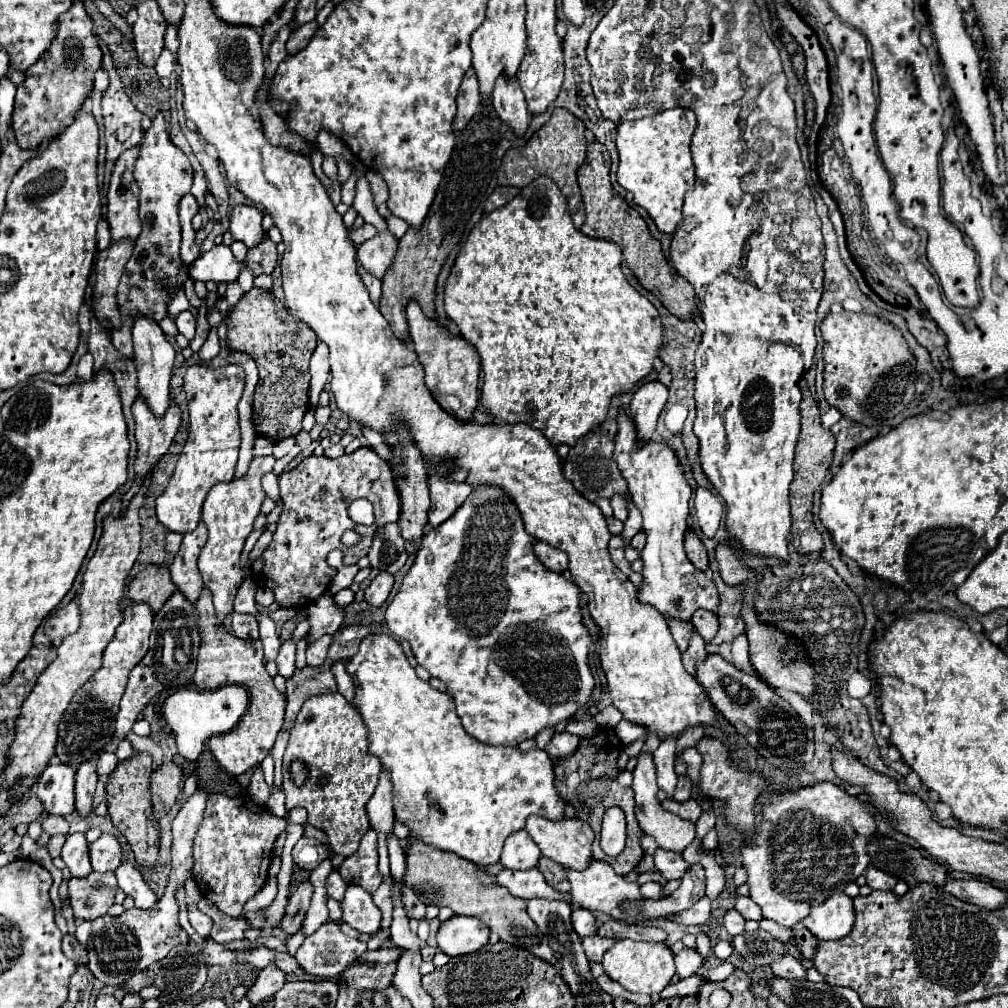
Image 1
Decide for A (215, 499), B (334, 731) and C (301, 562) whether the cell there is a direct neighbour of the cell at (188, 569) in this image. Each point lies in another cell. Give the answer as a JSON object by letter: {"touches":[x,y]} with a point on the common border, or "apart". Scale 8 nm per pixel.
{"A":{"touches":[200,552]},"B":"apart","C":"apart"}

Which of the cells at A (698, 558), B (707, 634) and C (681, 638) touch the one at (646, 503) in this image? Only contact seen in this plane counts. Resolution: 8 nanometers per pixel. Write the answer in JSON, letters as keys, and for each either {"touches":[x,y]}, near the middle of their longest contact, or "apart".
{"A":{"touches":[686,554]},"B":{"touches":[704,609]},"C":{"touches":[678,619]}}

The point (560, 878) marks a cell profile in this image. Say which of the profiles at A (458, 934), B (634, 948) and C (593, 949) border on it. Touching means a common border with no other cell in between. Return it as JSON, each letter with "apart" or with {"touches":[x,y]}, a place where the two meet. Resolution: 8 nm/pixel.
{"A":"apart","B":"apart","C":"apart"}

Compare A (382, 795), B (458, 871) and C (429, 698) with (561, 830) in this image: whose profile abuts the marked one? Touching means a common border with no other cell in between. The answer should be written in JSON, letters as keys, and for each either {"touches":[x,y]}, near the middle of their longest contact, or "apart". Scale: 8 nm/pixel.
{"A":"apart","B":"apart","C":{"touches":[542,817]}}

